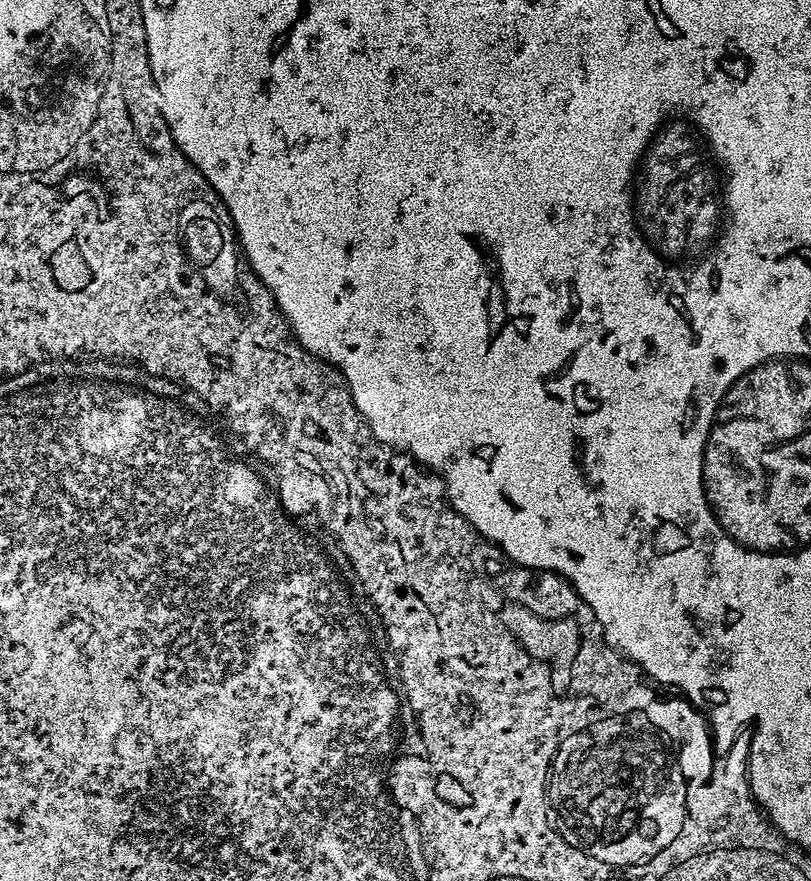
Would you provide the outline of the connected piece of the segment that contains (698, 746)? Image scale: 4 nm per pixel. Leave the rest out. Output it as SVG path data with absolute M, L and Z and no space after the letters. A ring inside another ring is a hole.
M682 696L660 699L660 724L664 730L664 744L668 744L668 756L680 772L680 784L684 784L684 804L676 804L676 820L672 820L672 840L664 844L672 852L672 864L696 858L704 852L729 849L728 820L739 814L739 796L696 796L692 784L704 784L704 776L710 771L706 765L712 757L712 738L706 718ZM684 812L684 816L680 816Z

